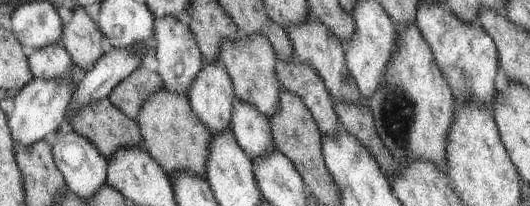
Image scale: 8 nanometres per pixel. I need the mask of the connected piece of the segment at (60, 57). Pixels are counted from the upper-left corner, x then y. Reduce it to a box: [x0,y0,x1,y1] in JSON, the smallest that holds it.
[27,43,76,79]

